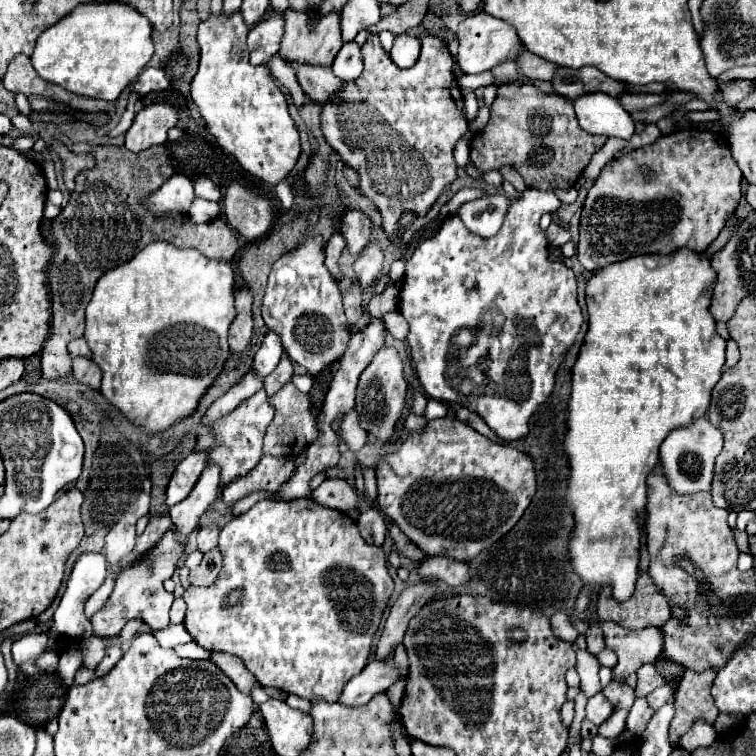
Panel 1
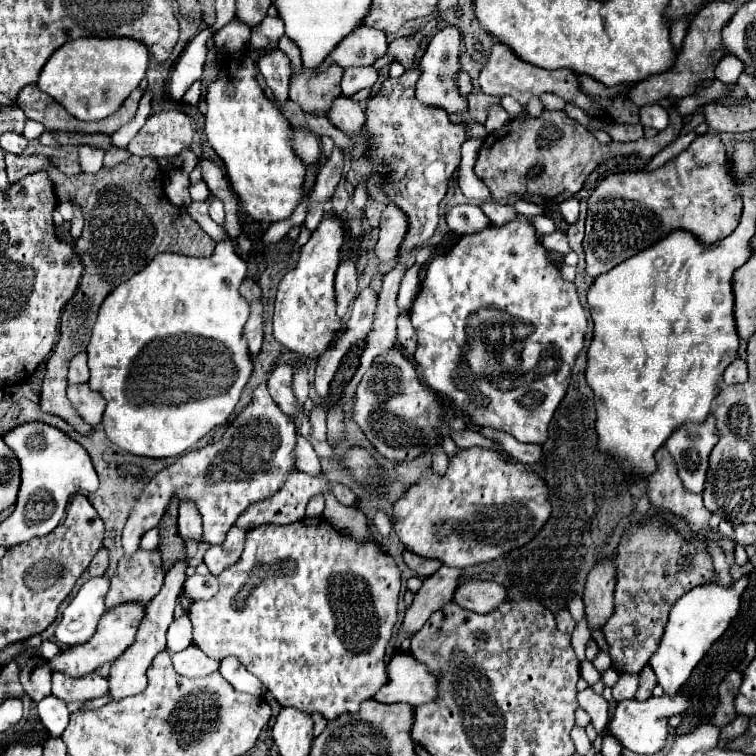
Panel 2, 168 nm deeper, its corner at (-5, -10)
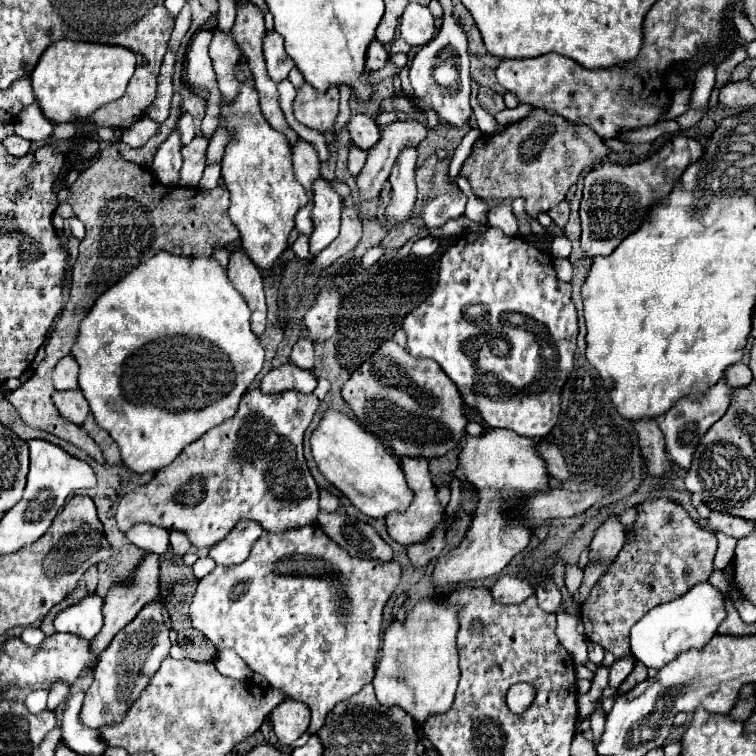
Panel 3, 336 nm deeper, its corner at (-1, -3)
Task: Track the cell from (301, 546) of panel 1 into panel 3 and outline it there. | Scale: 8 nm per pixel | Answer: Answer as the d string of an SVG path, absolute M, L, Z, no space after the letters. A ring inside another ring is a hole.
M309 526L309 528L291 528L287 532L263 532L263 536L255 542L255 548L251 550L251 556L239 564L239 566L217 566L209 576L201 578L197 584L197 592L193 596L191 602L191 622L193 626L207 636L217 648L231 648L235 652L239 652L239 656L247 662L247 666L257 672L263 674L271 686L285 690L285 694L293 700L305 702L311 710L311 722L313 728L309 728L309 734L319 732L319 728L325 722L327 712L341 700L351 698L353 694L357 694L365 684L369 684L375 676L375 660L377 660L377 652L381 646L381 622L383 622L383 606L389 600L389 596L393 594L393 590L397 588L401 578L401 566L397 562L391 564L379 564L377 560L355 560L351 556L347 556L347 552L343 552L343 548L339 548L333 540L329 540L329 536L319 528L319 526Z

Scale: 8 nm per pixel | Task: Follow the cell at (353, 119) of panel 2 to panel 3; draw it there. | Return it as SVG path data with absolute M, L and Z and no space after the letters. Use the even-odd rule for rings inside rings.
M357 114L349 122L349 134L351 134L353 146L357 146L357 148L361 148L365 152L371 150L379 142L379 138L381 138L379 132L381 130L377 128L375 120L365 116L365 114Z

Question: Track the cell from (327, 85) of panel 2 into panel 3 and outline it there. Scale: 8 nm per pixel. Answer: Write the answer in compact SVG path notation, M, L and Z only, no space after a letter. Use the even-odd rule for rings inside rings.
M309 84L297 90L295 102L295 118L317 132L333 132L335 120L339 116L339 90L329 88L325 94L315 92Z

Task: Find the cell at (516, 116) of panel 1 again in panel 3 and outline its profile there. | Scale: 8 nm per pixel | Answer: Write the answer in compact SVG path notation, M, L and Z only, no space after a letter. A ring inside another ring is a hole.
M531 110L527 118L513 122L505 126L503 132L499 134L483 134L471 148L471 154L463 162L459 174L465 176L473 188L473 192L483 198L483 200L515 200L523 198L525 200L525 212L531 218L537 218L543 212L549 212L549 208L557 206L567 190L577 182L579 174L583 168L593 168L601 164L601 158L609 154L611 150L607 144L587 126L581 124L571 124L563 120L561 116L551 116L549 112L543 110Z

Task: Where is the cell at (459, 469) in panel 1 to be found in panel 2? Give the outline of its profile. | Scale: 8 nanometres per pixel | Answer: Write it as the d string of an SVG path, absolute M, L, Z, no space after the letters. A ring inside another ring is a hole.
M483 447L459 449L451 459L445 475L437 475L431 467L421 473L419 481L405 491L401 499L393 505L393 527L401 543L427 559L439 559L447 567L473 567L503 557L507 551L529 543L535 531L543 527L545 519L551 515L549 493L545 481L527 471L523 465L511 459L503 459L497 451Z

